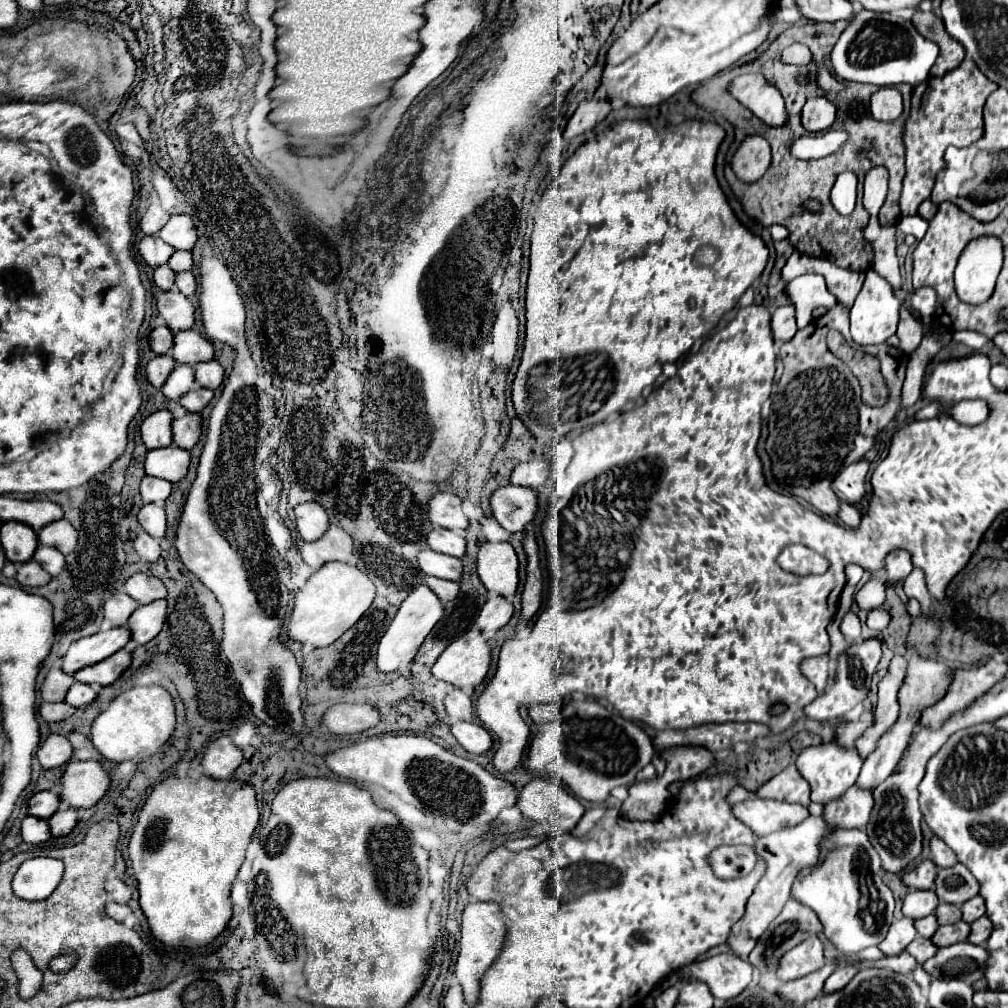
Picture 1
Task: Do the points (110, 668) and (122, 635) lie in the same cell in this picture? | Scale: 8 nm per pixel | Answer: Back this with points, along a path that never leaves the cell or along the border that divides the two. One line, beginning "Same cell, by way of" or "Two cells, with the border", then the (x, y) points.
Two cells, with the border (74, 674), (85, 667), (95, 666), (97, 663), (111, 658), (111, 655), (114, 655), (117, 651), (127, 648)

